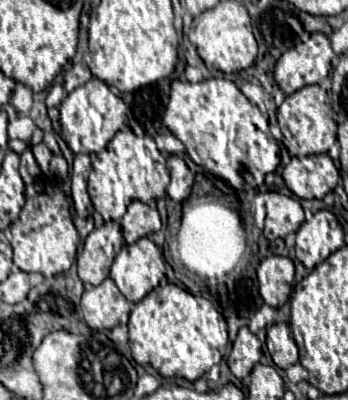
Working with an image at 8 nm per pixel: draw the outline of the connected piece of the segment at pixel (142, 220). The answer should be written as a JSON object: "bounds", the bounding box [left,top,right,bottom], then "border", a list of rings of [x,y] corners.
{"bounds":[121,201,161,243],"border":[[[133,201],[127,213],[121,219],[123,237],[127,243],[135,243],[141,237],[147,237],[161,229],[161,219],[155,205],[147,205],[141,201]]]}

